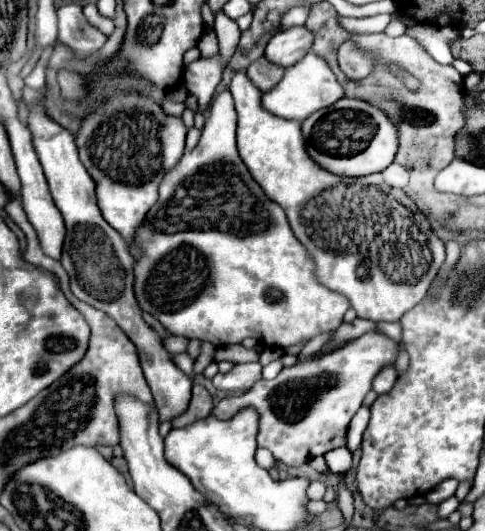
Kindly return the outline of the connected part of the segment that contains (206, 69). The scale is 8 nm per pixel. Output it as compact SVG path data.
M215 55L211 59L201 57L199 61L185 67L185 73L183 73L185 87L191 95L197 97L201 113L207 109L207 105L215 93L215 87L221 81L221 73L223 73L221 55Z

